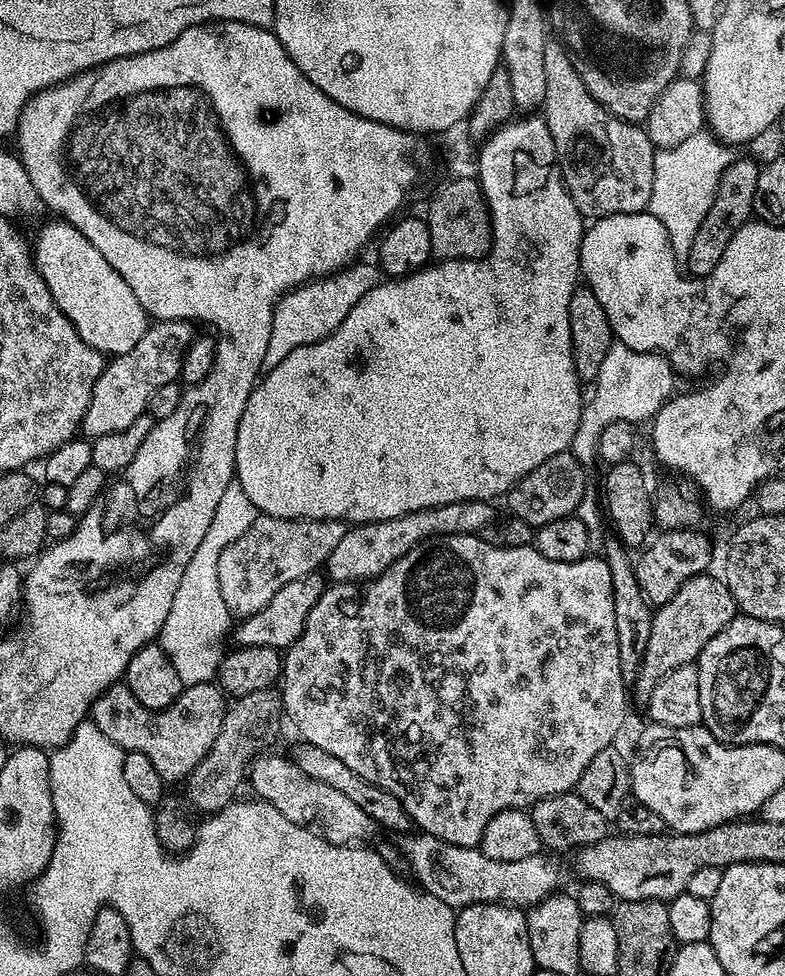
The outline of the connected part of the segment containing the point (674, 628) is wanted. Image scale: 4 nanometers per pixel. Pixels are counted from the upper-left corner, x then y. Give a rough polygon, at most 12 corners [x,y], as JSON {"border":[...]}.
{"border":[[719,575],[690,578],[653,611],[634,685],[647,702],[738,614]]}

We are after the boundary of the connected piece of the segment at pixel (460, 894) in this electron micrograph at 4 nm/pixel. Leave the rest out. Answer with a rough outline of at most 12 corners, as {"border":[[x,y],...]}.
{"border":[[419,830],[398,843],[423,891],[453,910],[553,895],[548,854],[498,862]]}

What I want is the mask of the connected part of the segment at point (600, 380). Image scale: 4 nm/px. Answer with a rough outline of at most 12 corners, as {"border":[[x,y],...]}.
{"border":[[613,342],[570,451],[588,468],[610,422],[651,421],[677,391],[659,352]]}

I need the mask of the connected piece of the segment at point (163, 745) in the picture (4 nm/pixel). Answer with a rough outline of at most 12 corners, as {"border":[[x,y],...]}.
{"border":[[215,683],[147,708],[113,684],[90,718],[166,782],[183,781],[224,725]]}

